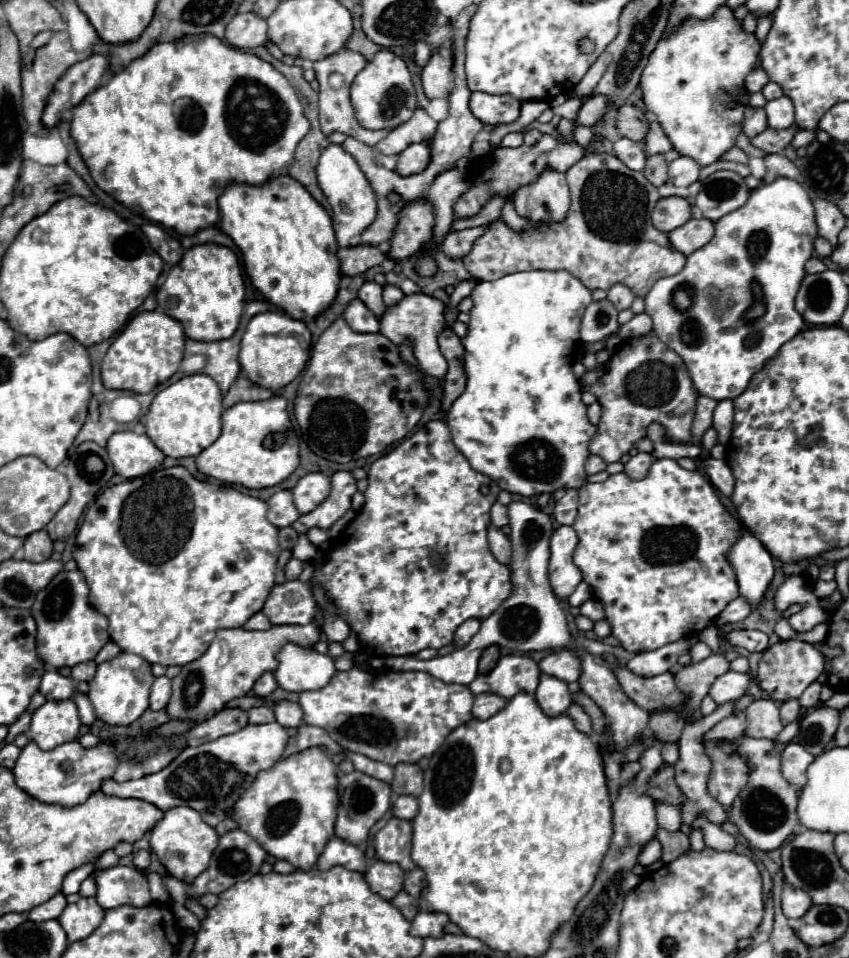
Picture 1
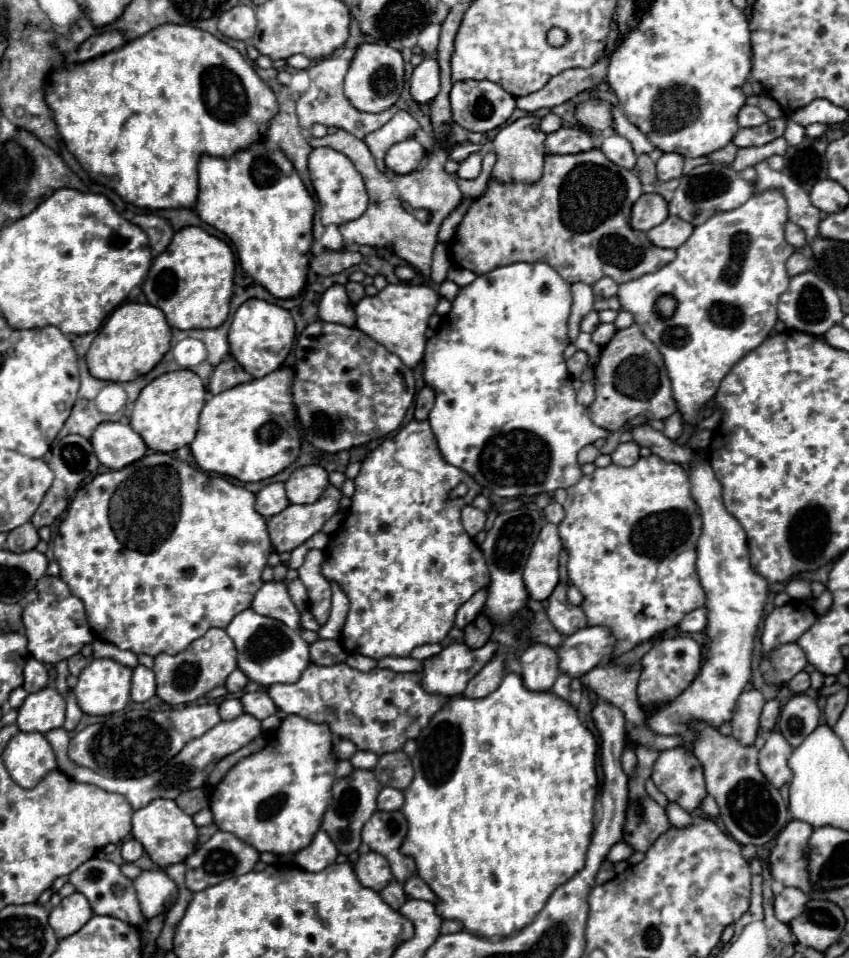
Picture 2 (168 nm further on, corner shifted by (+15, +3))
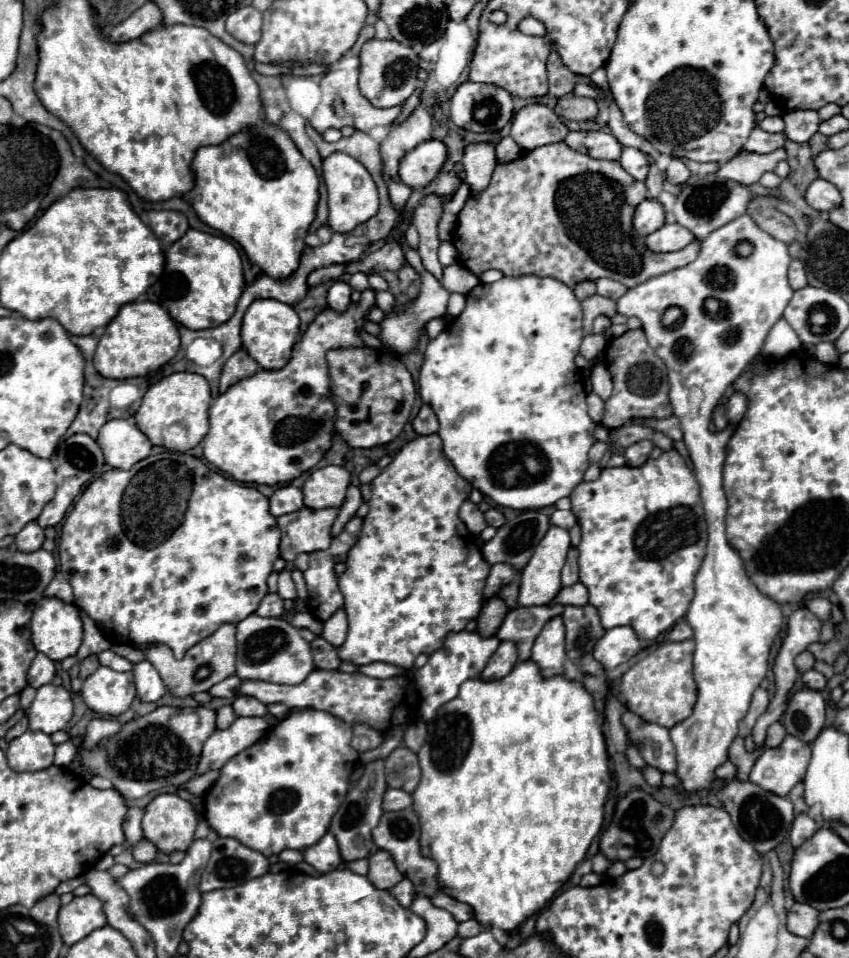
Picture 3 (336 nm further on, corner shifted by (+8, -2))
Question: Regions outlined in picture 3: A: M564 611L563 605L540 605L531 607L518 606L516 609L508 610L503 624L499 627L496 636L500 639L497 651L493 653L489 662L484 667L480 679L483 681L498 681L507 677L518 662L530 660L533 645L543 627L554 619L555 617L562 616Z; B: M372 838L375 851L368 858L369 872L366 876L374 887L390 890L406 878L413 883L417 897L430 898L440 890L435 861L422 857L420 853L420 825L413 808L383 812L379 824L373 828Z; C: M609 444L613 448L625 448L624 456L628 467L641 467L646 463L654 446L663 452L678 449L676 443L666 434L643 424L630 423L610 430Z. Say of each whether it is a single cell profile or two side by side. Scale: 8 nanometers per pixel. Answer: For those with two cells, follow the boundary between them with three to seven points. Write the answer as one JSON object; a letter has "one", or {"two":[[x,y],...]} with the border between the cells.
{"A":{"two":[[500,641],[509,640],[514,644],[517,648],[518,661]]},"B":{"two":[[375,849],[385,850],[404,877]]},"C":{"two":[[653,446],[649,441],[643,439],[630,444],[625,449]]}}

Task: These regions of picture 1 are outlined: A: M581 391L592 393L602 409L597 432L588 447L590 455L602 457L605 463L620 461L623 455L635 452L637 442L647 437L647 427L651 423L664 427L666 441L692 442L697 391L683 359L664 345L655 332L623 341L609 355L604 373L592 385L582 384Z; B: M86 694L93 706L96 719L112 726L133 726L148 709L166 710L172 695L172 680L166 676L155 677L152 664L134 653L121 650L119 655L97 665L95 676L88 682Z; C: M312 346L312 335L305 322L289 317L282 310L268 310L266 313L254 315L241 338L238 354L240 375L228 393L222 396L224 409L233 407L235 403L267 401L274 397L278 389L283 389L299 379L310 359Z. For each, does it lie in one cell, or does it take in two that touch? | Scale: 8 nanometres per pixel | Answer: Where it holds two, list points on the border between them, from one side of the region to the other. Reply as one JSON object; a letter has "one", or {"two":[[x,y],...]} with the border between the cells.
{"A":"one","B":{"two":[[156,678],[150,686],[148,708]]},"C":{"two":[[240,374],[244,374],[258,386],[268,388],[274,392]]}}

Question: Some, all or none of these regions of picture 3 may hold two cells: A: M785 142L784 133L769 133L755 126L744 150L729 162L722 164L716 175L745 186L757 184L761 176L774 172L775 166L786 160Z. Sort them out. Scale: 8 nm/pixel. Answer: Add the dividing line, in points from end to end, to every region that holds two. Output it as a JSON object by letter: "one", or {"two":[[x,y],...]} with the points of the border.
{"A":{"two":[[783,148],[776,148],[765,153],[743,150]]}}

